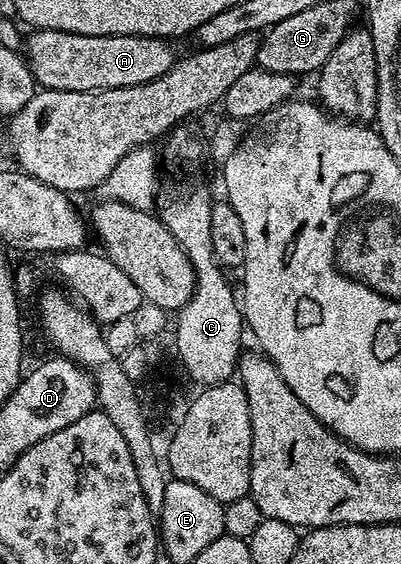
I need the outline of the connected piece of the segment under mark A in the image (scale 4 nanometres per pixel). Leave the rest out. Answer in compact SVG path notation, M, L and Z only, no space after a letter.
M36 29L22 48L26 67L46 91L105 91L146 85L176 64L178 52L166 39L153 35L83 35L54 29Z

